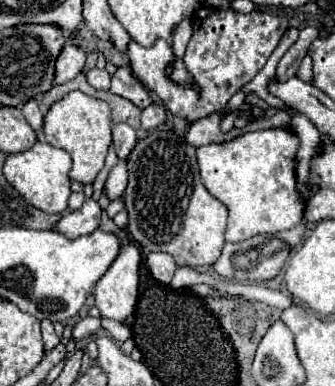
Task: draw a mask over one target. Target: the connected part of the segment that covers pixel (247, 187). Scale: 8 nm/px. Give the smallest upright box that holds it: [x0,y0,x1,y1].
[197,128,305,242]

